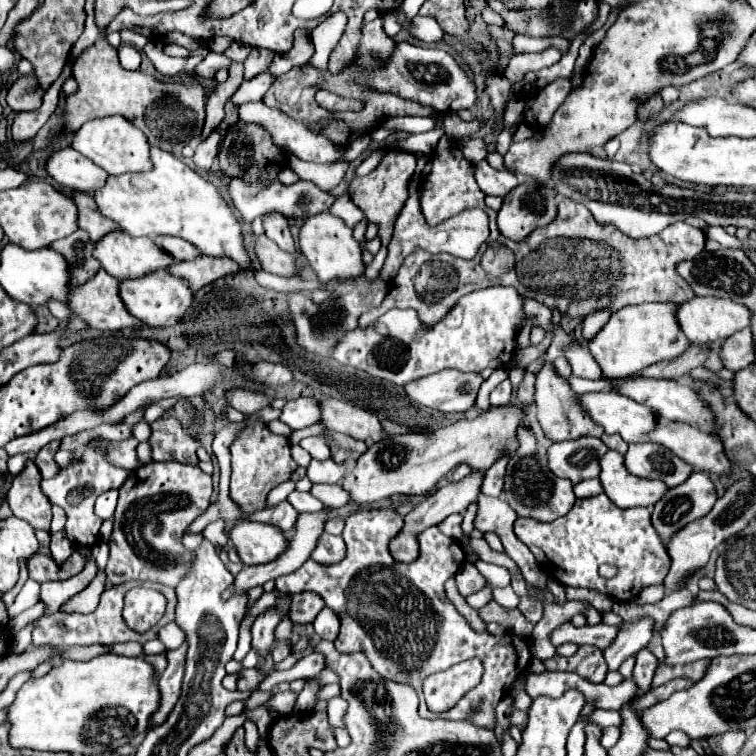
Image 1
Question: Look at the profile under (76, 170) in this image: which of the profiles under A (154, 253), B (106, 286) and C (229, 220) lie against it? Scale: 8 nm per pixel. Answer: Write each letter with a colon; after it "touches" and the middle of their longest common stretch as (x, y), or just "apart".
A: apart
B: apart
C: touches (102, 186)

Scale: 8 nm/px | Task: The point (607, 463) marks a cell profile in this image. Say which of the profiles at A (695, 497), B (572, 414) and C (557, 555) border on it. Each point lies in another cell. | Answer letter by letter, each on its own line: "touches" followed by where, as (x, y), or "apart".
A: touches (658, 499)
B: apart
C: touches (623, 508)

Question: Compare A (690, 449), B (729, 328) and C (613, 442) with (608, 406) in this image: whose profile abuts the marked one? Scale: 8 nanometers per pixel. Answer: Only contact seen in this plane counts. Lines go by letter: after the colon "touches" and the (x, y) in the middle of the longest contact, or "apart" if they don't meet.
A: touches (652, 429)
B: apart
C: touches (619, 435)

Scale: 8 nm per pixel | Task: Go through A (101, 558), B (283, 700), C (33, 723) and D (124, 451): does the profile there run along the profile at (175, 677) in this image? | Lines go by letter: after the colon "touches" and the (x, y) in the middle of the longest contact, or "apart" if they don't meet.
A: apart
B: apart
C: touches (159, 702)
D: apart

